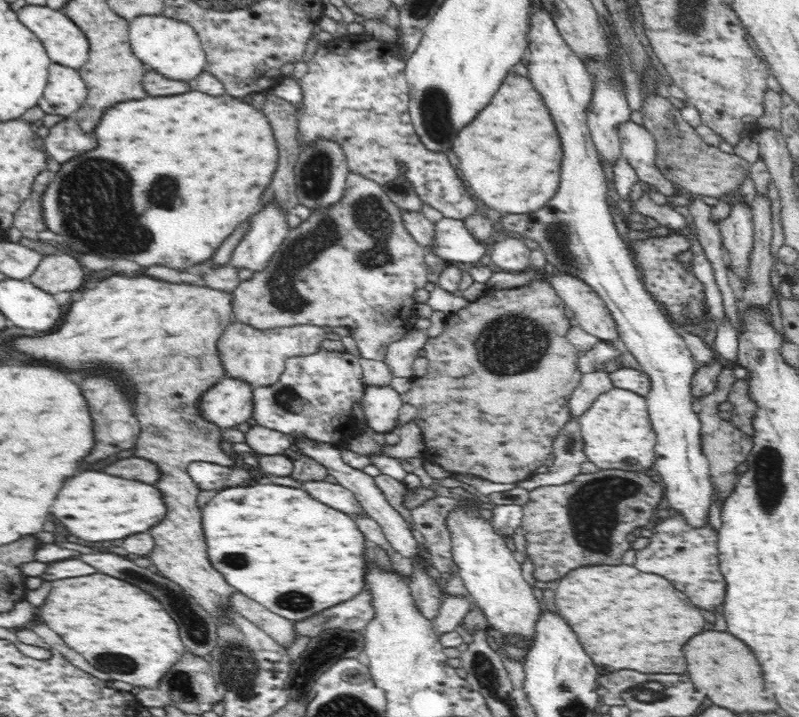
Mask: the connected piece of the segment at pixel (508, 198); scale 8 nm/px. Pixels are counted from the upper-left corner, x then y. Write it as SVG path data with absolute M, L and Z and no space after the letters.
M510 72L500 84L492 102L478 112L478 116L469 122L453 138L453 150L458 157L456 166L459 178L468 192L478 203L504 214L530 214L544 208L560 185L560 162L562 162L562 144L556 132L553 118L546 110L543 98L534 88L528 77Z

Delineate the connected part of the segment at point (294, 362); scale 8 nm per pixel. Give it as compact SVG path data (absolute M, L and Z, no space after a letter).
M321 348L308 356L289 358L276 384L253 390L253 418L258 425L293 438L305 436L310 440L344 446L359 428L352 406L363 400L366 388L360 357L346 350L338 352Z

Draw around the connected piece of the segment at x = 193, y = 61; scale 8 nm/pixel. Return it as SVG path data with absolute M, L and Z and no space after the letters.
M163 14L137 16L129 21L129 40L134 55L166 78L189 81L205 70L206 51L194 27L187 22L171 19Z

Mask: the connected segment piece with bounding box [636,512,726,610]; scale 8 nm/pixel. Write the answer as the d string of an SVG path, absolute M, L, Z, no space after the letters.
M679 512L656 525L645 548L636 550L636 568L642 572L660 574L684 592L696 606L704 610L720 608L725 597L726 581L719 567L717 532L711 525L702 528L687 526Z

